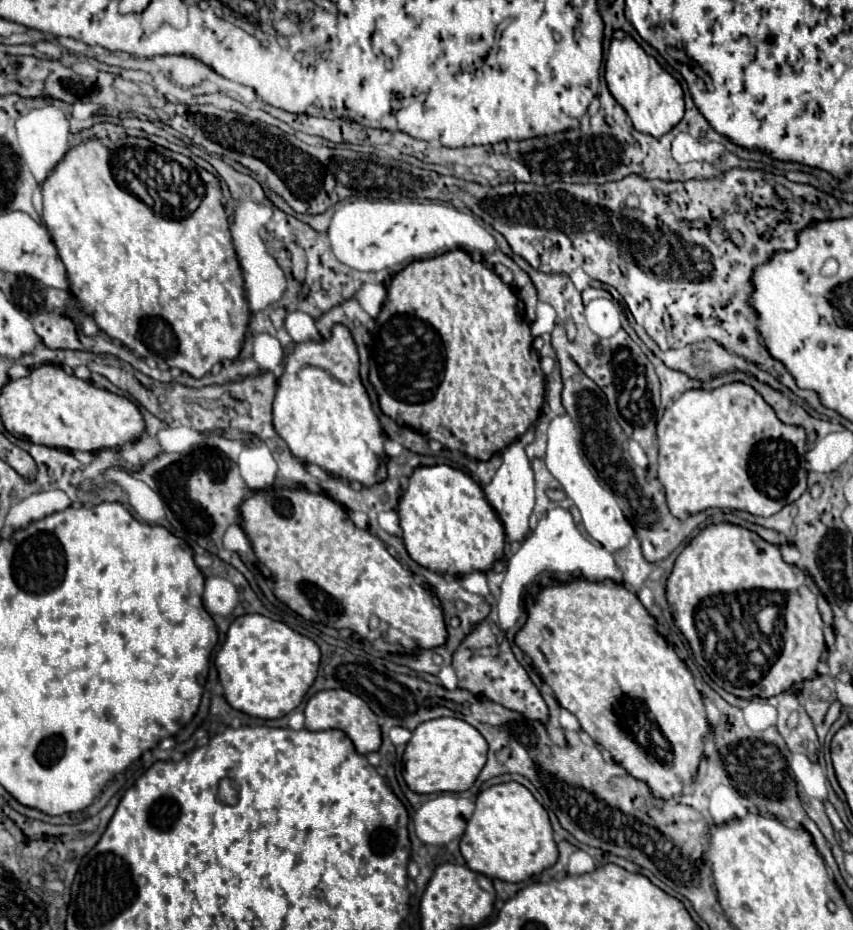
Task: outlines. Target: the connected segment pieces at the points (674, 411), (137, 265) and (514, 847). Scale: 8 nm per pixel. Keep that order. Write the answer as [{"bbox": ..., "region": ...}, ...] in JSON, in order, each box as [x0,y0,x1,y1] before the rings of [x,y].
[{"bbox":[657,382,807,520],"region":[[[733,382],[717,390],[687,390],[657,424],[659,480],[667,492],[673,516],[685,520],[707,508],[743,510],[753,516],[773,516],[807,490],[807,438],[801,426],[783,424],[773,408],[747,384]]]},{"bbox":[41,136,251,378],"region":[[[119,136],[111,146],[105,146],[101,140],[91,140],[87,144],[73,146],[65,154],[65,158],[59,162],[55,172],[45,180],[45,184],[41,186],[41,192],[43,192],[41,218],[45,220],[45,226],[53,238],[53,244],[55,244],[63,264],[67,268],[71,292],[73,292],[77,304],[81,308],[85,308],[85,312],[89,316],[95,318],[97,326],[105,334],[109,334],[113,340],[119,340],[123,346],[131,348],[133,352],[137,352],[141,358],[155,360],[161,370],[179,368],[193,378],[201,378],[207,372],[211,372],[211,368],[215,364],[221,364],[223,360],[235,360],[239,356],[241,340],[245,340],[245,328],[249,326],[251,310],[249,310],[245,290],[243,290],[243,276],[241,276],[241,268],[237,262],[235,246],[233,246],[229,218],[225,214],[225,206],[221,200],[223,198],[221,186],[213,174],[199,168],[187,156],[175,154],[171,150],[155,146],[155,144],[141,140],[141,138],[137,138],[137,156],[135,156],[135,138],[133,136]]]},{"bbox":[459,782,557,882],"region":[[[517,782],[491,786],[477,796],[475,812],[467,820],[459,846],[469,868],[503,882],[523,882],[553,866],[557,860],[553,828],[545,808]]]}]

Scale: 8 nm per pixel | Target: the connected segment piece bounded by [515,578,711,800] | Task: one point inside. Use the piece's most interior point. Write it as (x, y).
(594, 643)

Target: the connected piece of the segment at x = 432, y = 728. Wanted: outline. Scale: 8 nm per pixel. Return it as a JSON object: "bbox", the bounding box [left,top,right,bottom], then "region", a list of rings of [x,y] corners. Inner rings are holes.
{"bbox":[403,718,487,794],"region":[[[435,718],[419,724],[403,754],[403,780],[417,794],[465,792],[487,760],[487,742],[471,724],[457,718]]]}

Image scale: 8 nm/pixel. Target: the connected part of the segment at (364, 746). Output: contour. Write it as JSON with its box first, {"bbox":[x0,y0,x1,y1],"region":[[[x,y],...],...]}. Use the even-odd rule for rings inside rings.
{"bbox":[303,690,381,754],"region":[[[321,690],[321,692],[313,694],[307,700],[303,714],[305,714],[307,730],[311,730],[311,732],[327,730],[327,728],[343,730],[351,738],[351,742],[359,754],[377,752],[381,746],[381,730],[377,724],[377,716],[371,712],[371,708],[359,696],[355,696],[347,690]]]}

